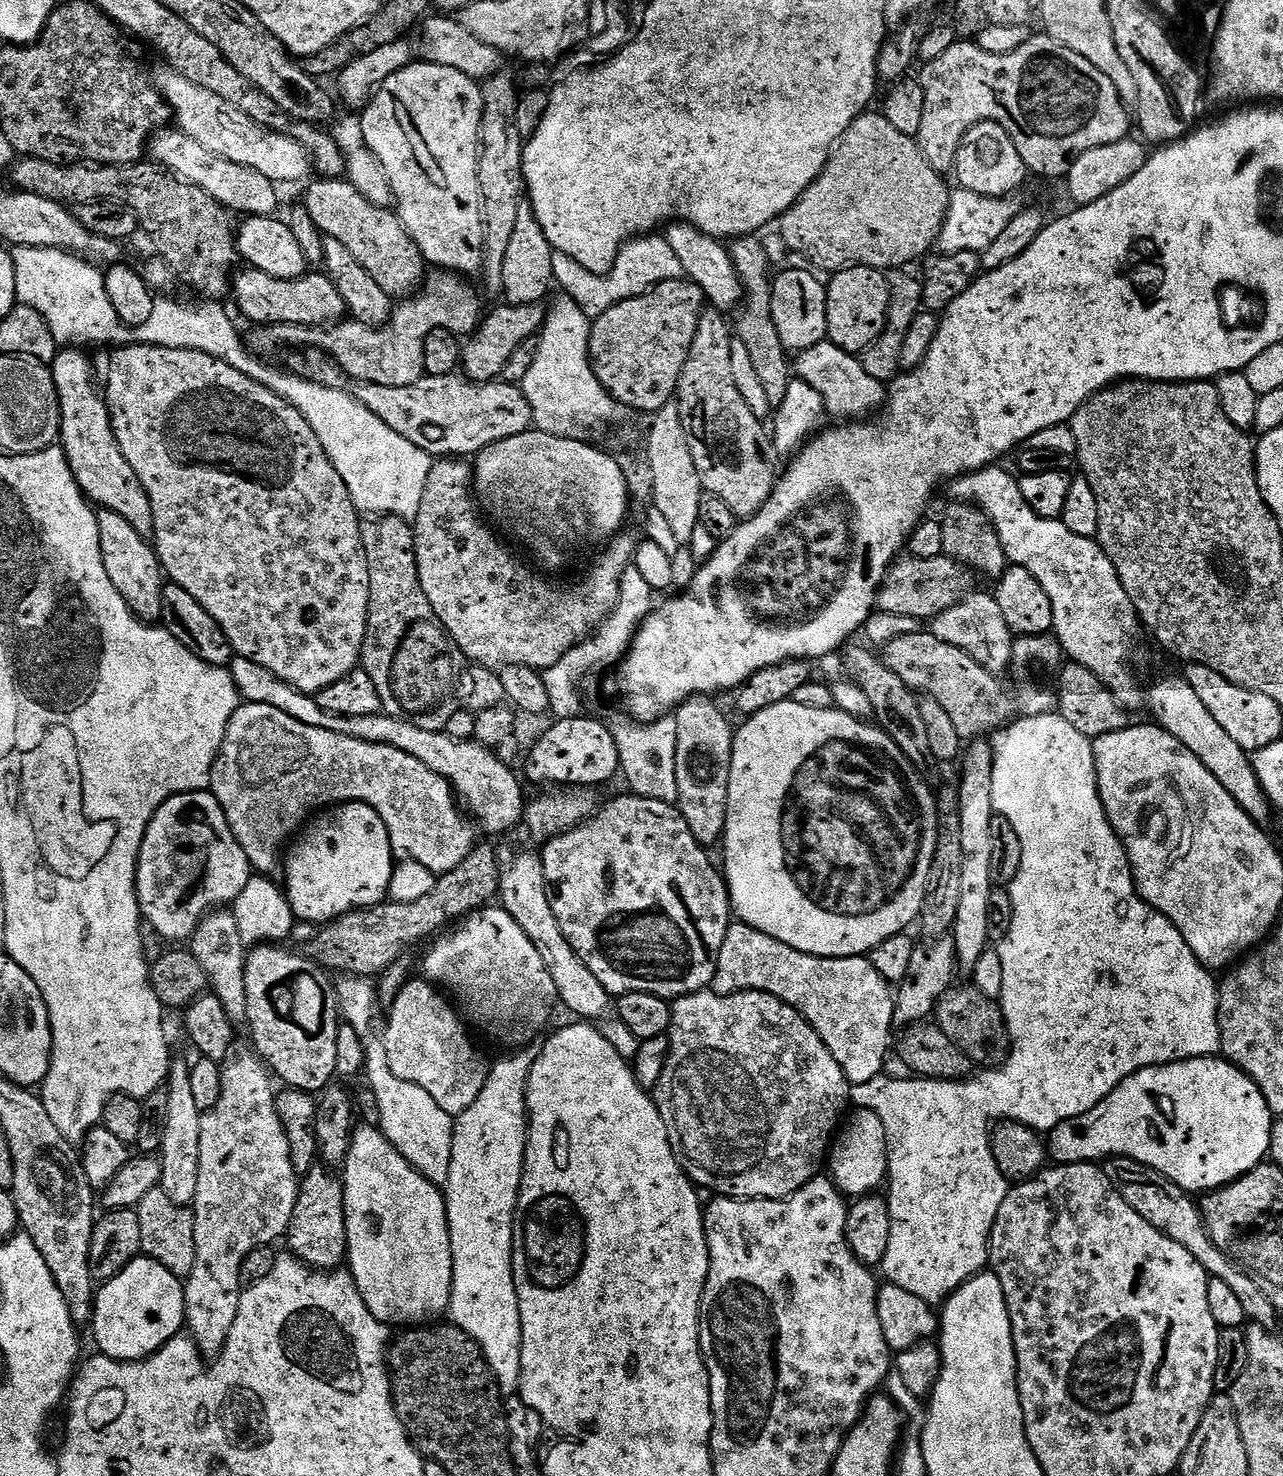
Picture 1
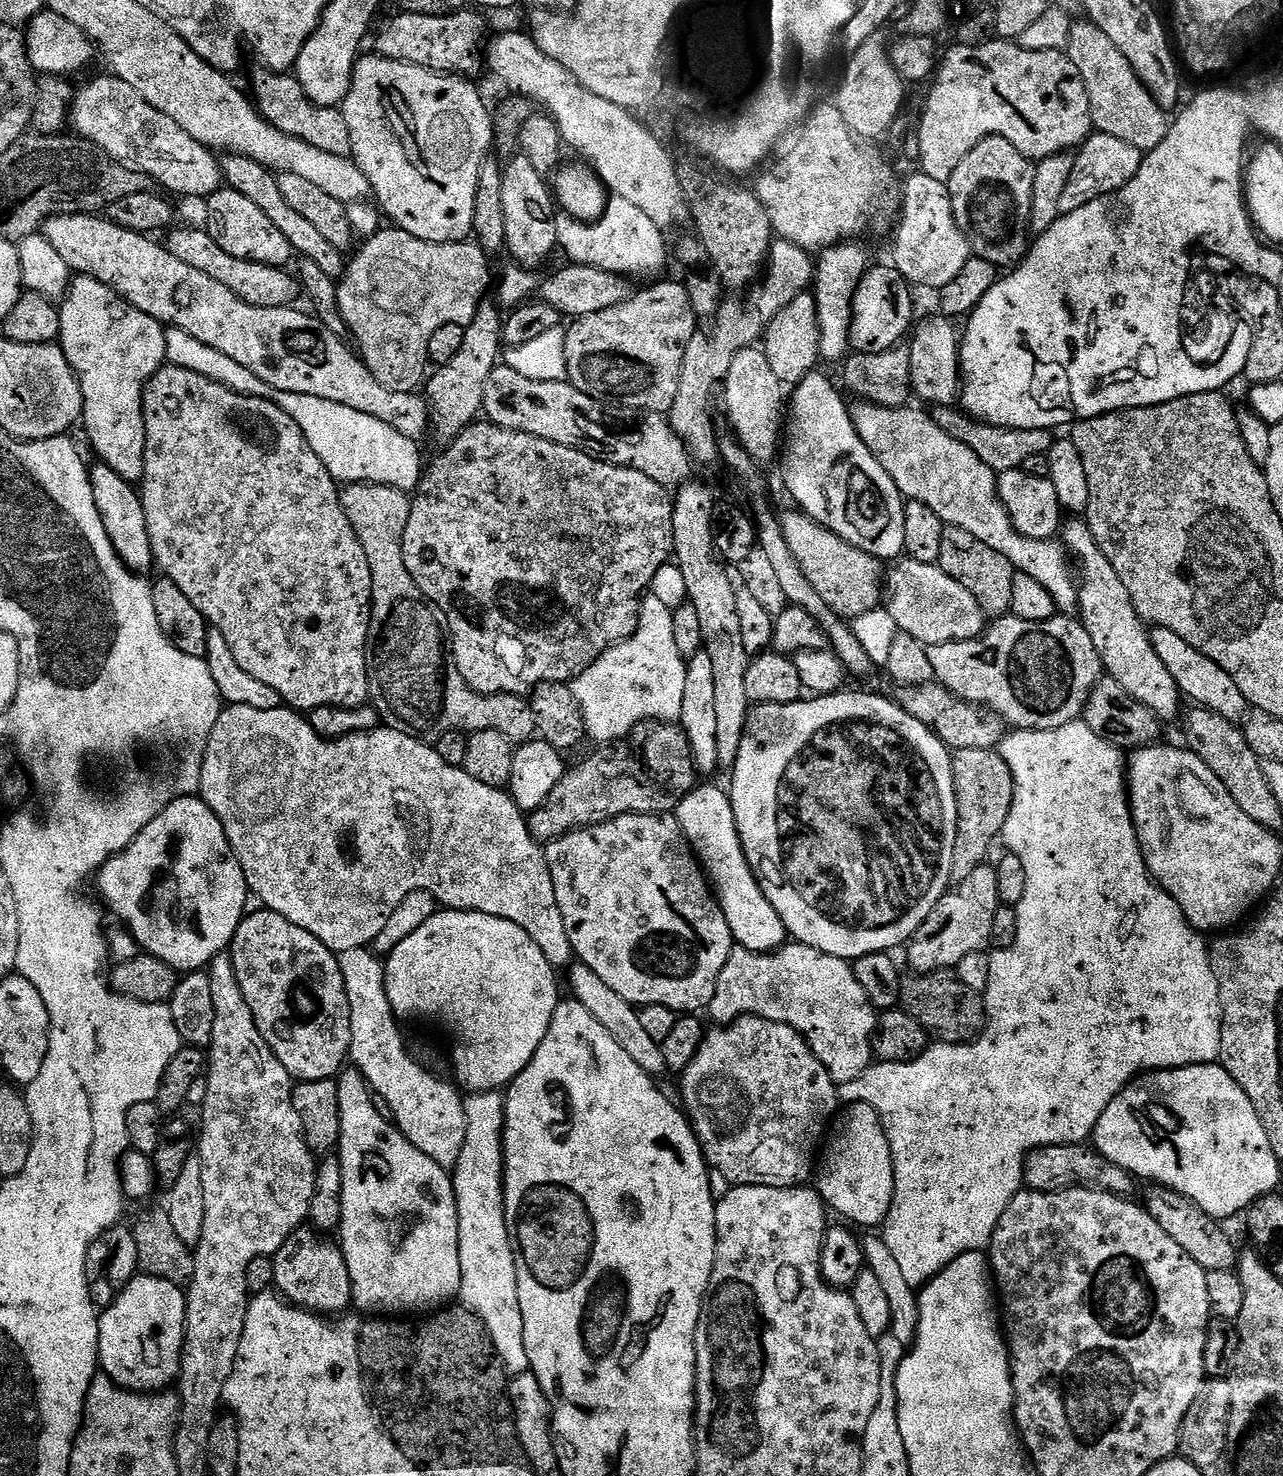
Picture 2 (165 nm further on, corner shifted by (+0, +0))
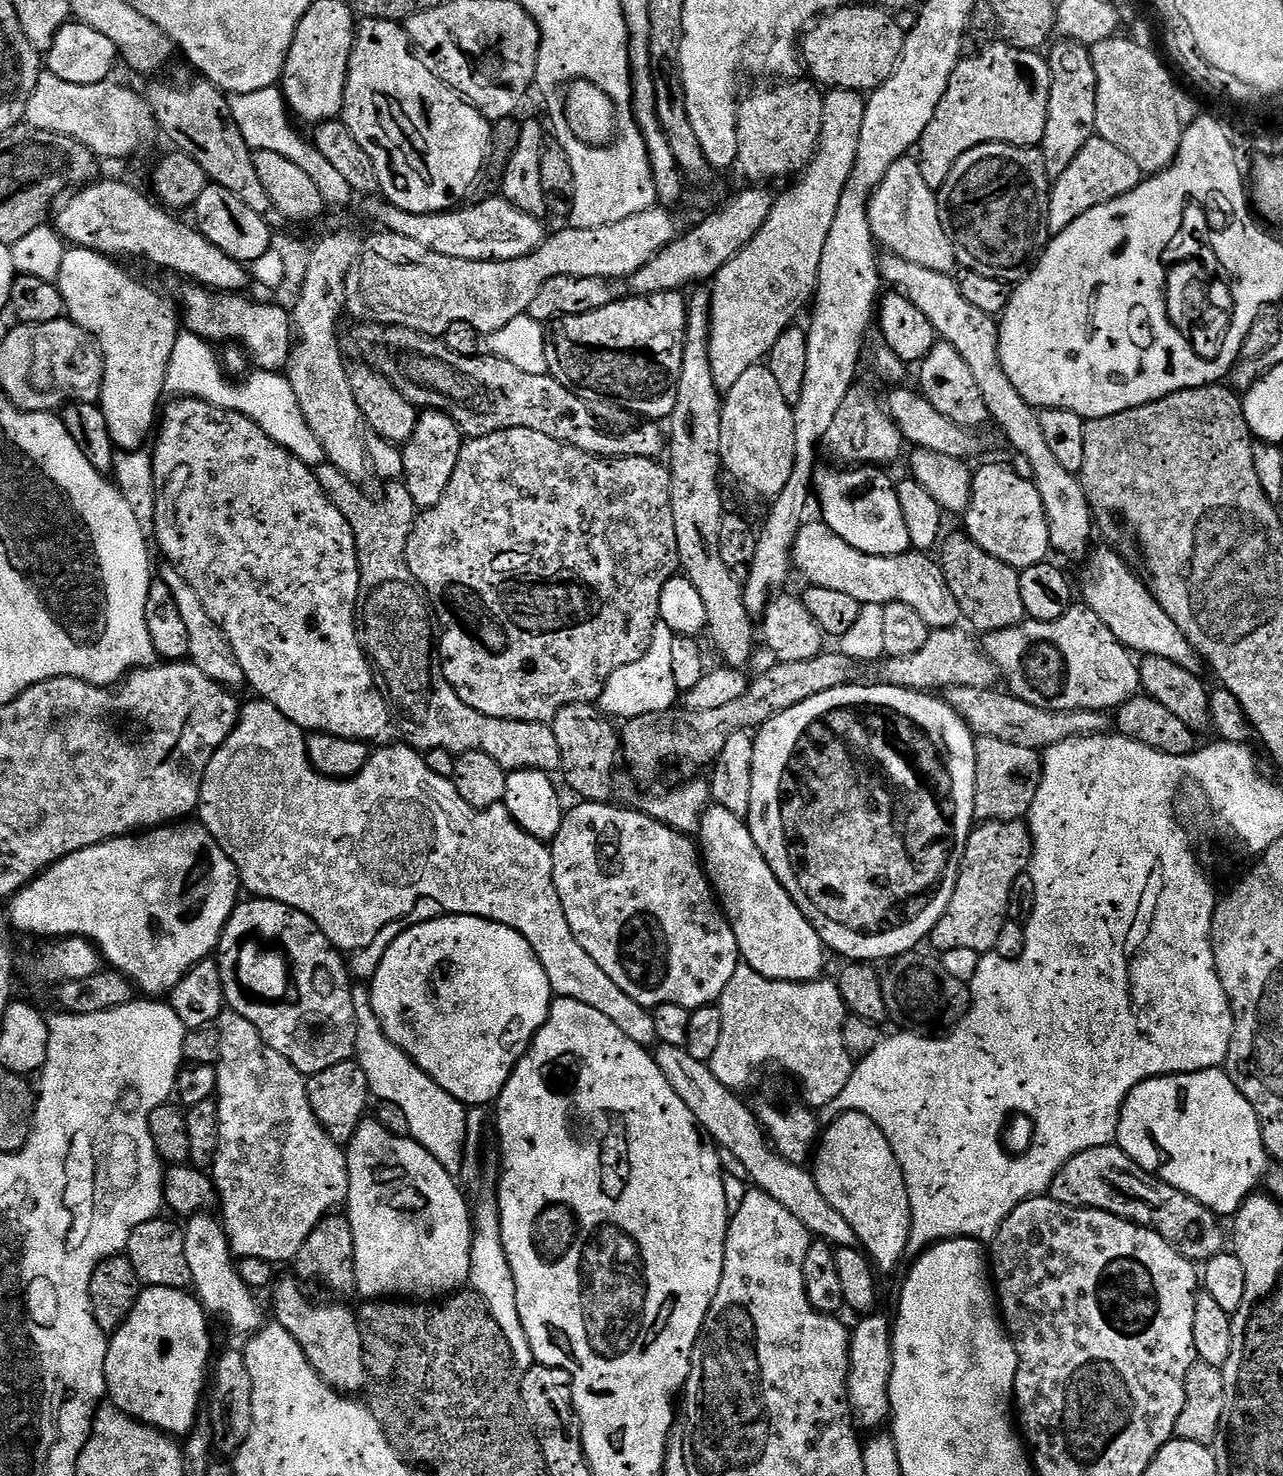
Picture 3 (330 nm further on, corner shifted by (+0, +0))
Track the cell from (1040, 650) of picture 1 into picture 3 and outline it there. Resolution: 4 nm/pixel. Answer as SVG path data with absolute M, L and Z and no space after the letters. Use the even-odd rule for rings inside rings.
M1074 606L1054 622L1025 619L1013 628L989 632L982 647L1008 683L1007 691L1042 710L1108 712L1141 691L1140 665L1133 653L1087 606Z

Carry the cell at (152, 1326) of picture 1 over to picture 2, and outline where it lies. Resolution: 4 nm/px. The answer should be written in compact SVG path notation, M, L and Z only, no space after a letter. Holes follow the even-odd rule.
M137 1274L116 1301L99 1313L99 1367L103 1375L128 1392L155 1394L171 1389L180 1375L187 1313L188 1301L181 1285Z

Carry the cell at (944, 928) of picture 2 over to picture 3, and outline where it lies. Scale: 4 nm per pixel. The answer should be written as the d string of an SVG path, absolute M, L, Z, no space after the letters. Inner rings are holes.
M1023 819L1019 820L986 820L977 823L962 854L958 882L954 886L954 894L950 898L950 906L946 906L946 914L934 926L930 937L930 944L937 948L937 953L946 950L974 950L981 954L988 954L995 949L998 933L1009 920L1010 889L1014 886L1014 878L1025 875L1032 862L1032 834Z

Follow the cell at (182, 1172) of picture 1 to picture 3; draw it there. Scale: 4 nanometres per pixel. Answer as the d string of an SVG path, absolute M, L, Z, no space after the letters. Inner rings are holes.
M201 1214L187 1217L183 1225L184 1242L186 1244L186 1263L190 1265L190 1278L194 1295L203 1306L205 1312L225 1320L236 1332L255 1334L264 1327L266 1317L255 1300L253 1289L242 1282L236 1272L236 1264L231 1248L228 1247L228 1234L223 1223L215 1215ZM216 1219L216 1220L215 1220ZM216 1315L216 1316L215 1316Z

